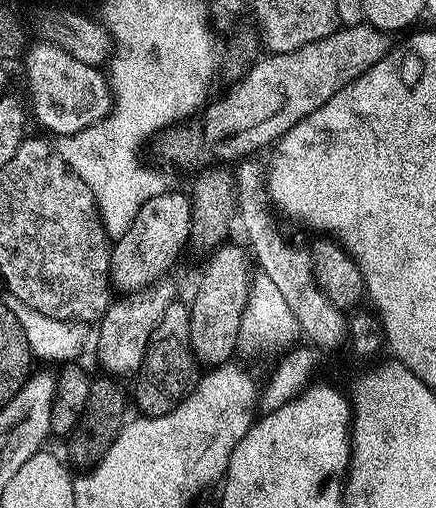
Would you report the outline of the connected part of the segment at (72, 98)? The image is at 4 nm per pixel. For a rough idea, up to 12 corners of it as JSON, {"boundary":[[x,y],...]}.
{"boundary":[[51,42],[24,60],[37,120],[60,138],[113,106],[105,73]]}

